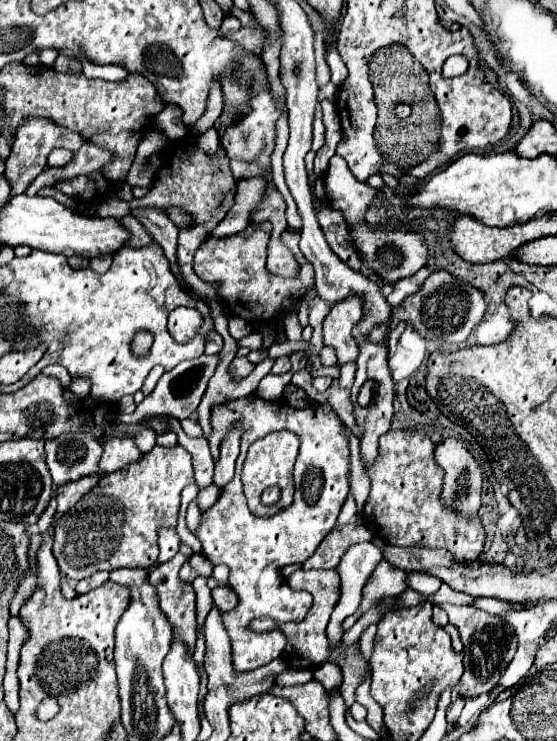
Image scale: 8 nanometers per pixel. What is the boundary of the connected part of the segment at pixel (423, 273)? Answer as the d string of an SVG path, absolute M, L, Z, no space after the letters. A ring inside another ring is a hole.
M423 267L411 277L396 282L392 293L387 297L391 309L402 303L406 297L415 294L432 272L431 269Z

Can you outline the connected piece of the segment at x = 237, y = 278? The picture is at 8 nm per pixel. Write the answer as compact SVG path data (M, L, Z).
M265 221L261 225L249 225L241 233L227 237L227 239L213 239L209 237L197 251L193 259L193 271L197 277L205 283L217 283L219 297L223 303L229 305L231 313L235 317L241 317L245 321L269 321L275 319L281 313L281 307L287 299L301 299L307 289L315 285L313 281L313 265L305 261L303 253L299 251L299 243L287 243L289 249L293 249L295 259L301 265L299 277L295 281L287 281L279 275L273 275L265 267L267 259L267 243L271 237L271 223Z

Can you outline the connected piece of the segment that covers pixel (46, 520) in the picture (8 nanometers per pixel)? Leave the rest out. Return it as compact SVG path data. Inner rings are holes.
M54 490L51 496L51 501L49 502L49 505L47 506L47 509L45 509L39 521L37 522L40 533L45 533L47 531L49 525L51 524L53 515L55 513L56 506L57 506L56 490Z

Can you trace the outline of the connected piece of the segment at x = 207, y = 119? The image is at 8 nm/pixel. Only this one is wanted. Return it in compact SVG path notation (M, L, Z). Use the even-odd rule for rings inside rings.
M215 82L210 90L207 108L203 116L194 126L194 131L199 134L206 132L218 119L223 111L223 94L220 84Z

